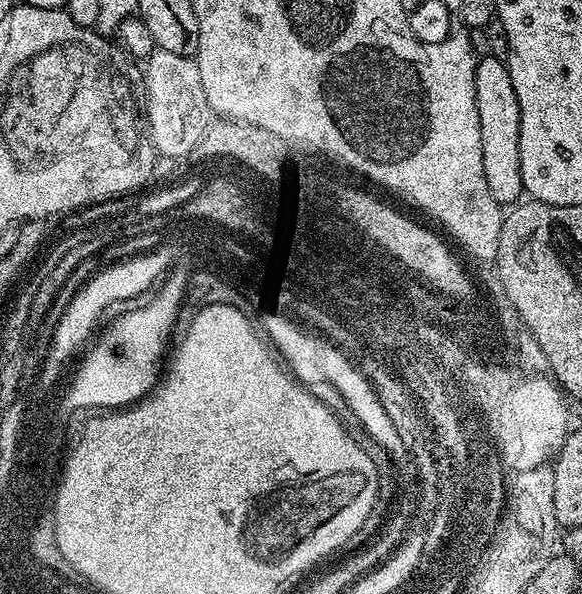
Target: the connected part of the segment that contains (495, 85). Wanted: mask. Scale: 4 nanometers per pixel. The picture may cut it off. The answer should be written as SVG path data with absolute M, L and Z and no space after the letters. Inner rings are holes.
M494 55L478 58L477 67L475 68L475 109L479 109L479 125L481 126L481 136L483 137L483 177L487 177L487 189L491 189L491 197L495 197L497 203L502 205L516 204L523 195L521 174L519 173L519 121L521 120L521 110L519 109L519 97L515 97L515 85L511 85L511 73L506 60L497 59Z

